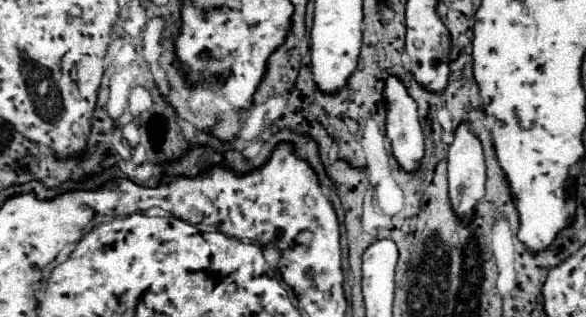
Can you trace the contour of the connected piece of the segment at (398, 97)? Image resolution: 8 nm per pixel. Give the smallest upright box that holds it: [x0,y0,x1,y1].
[387,78,423,172]

